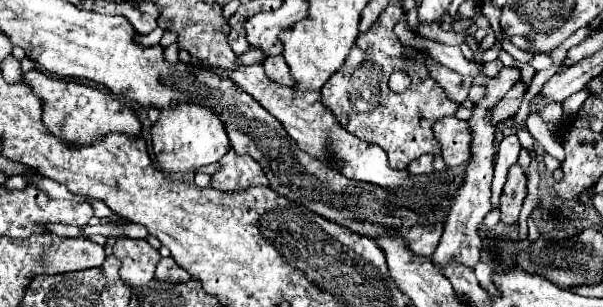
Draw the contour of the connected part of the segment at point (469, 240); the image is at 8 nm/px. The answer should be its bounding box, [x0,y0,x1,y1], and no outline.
[433,67,521,267]

